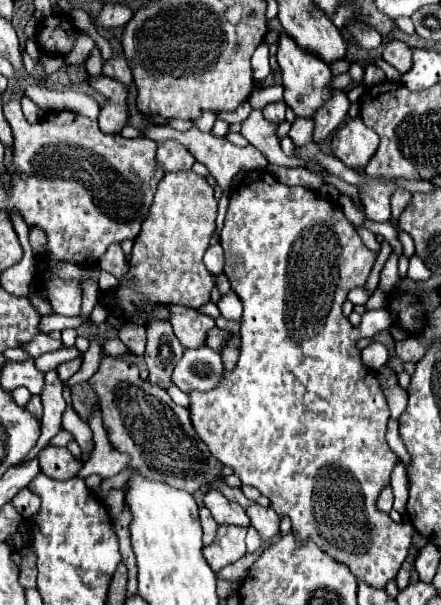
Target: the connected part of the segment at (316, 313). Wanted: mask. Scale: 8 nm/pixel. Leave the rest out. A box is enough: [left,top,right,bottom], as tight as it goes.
[188,170,414,588]

